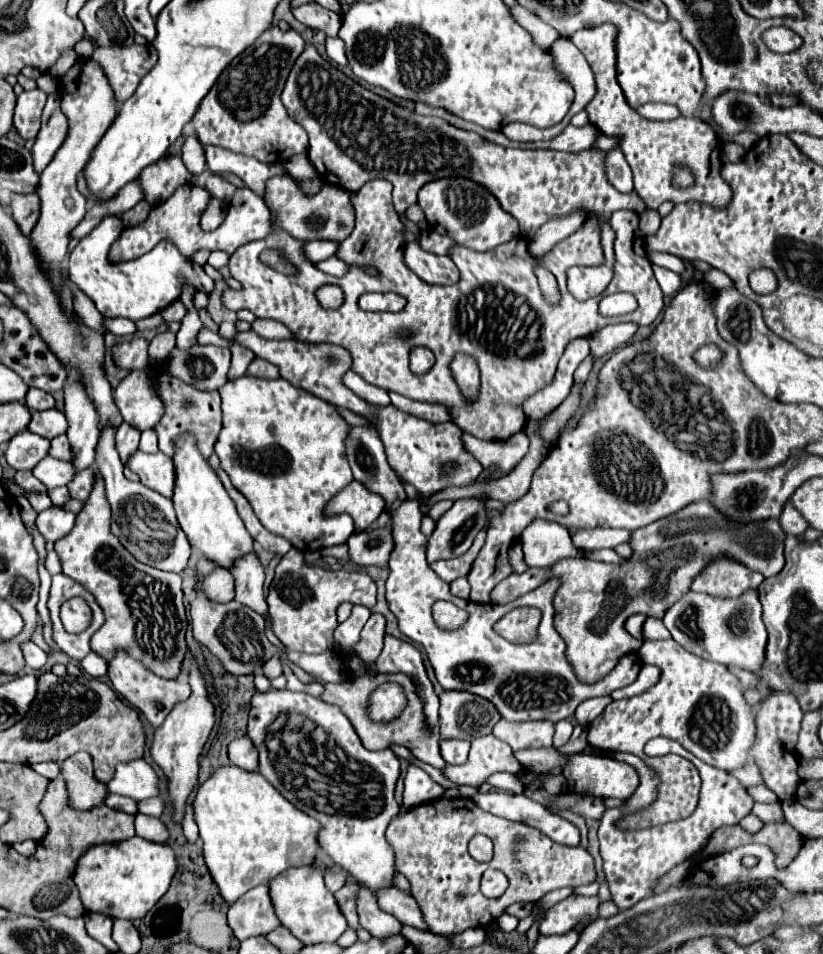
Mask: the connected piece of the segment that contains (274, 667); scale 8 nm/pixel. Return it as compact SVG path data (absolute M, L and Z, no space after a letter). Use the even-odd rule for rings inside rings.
M275 655L275 657L271 657L265 665L263 665L263 675L271 681L271 679L275 679L275 677L279 677L283 673L283 665L281 665L281 661L279 661L279 657Z

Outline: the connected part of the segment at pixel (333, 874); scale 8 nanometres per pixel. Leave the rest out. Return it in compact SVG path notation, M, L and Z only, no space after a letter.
M337 869L337 871L327 871L325 873L325 885L327 885L327 889L331 891L331 893L335 893L335 891L339 891L339 887L343 887L343 881L347 879L349 875L347 875L347 871L343 869Z

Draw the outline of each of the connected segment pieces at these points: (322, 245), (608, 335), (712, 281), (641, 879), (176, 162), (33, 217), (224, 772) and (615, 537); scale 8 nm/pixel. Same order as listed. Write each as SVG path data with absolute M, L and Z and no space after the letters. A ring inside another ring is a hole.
M311 241L311 243L307 243L307 247L305 247L305 255L307 255L307 259L311 261L311 263L319 263L319 261L323 261L323 259L329 259L329 257L333 257L335 253L337 253L337 249L339 249L339 243L335 243L335 241Z
M617 323L617 325L607 325L595 335L589 337L591 343L591 357L599 359L607 353L613 353L619 345L627 343L633 339L633 333L637 331L637 325L633 323Z
M711 269L711 271L703 273L703 279L701 279L701 281L703 281L703 283L709 283L713 289L725 289L725 287L733 287L731 279L729 279L725 273L717 271L717 269Z
M675 743L675 753L689 759L693 765L697 765L699 775L701 775L701 797L699 797L699 805L693 811L691 817L681 819L681 821L671 821L671 823L663 823L663 825L655 825L655 827L647 827L647 829L635 829L635 831L623 831L617 827L617 823L633 813L639 813L643 809L647 809L653 801L657 801L657 789L659 789L659 777L657 773L637 755L627 755L627 753L613 753L615 759L629 763L631 767L637 769L639 773L639 787L633 793L633 797L625 803L625 807L621 809L607 809L603 819L601 819L601 827L599 827L599 843L601 843L601 857L603 857L603 871L607 873L607 883L613 895L613 901L617 903L617 907L629 909L635 903L639 903L643 897L649 897L655 887L659 885L661 875L669 873L675 865L685 863L687 859L691 859L697 851L701 851L705 847L705 843L709 841L709 835L717 829L717 827L725 827L725 825L737 825L751 809L753 809L753 799L749 797L749 793L741 787L741 783L725 773L719 771L707 763L703 763L701 759L695 759L695 755L691 755L689 751L685 751L679 743Z
M179 155L163 157L159 163L145 167L139 175L139 187L143 191L143 201L155 205L167 199L179 185L191 181L191 173L187 171L183 159Z
M13 193L11 195L11 213L23 235L29 235L39 217L39 197L35 193Z
M235 765L217 767L207 781L203 781L193 799L193 815L199 825L199 837L203 839L203 857L205 865L219 887L221 897L231 905L251 887L265 885L271 877L283 873L289 867L309 865L319 851L317 831L319 823L293 807L261 773L243 771Z
M583 529L573 535L573 543L581 551L589 549L615 549L621 543L627 543L631 531L623 529Z

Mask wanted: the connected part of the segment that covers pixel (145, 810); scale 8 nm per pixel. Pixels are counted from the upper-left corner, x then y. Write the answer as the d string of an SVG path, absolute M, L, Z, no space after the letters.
M151 797L139 803L139 813L143 815L151 815L151 817L159 817L163 813L163 801L159 797Z

